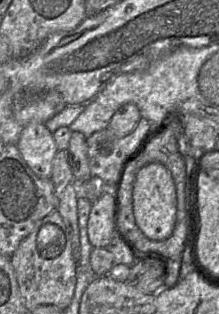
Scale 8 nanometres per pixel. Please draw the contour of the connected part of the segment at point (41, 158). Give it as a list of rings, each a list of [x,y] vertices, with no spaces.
[[[30,123],[16,143],[29,168],[39,177],[50,179],[52,162],[58,149],[53,133],[43,123]]]

